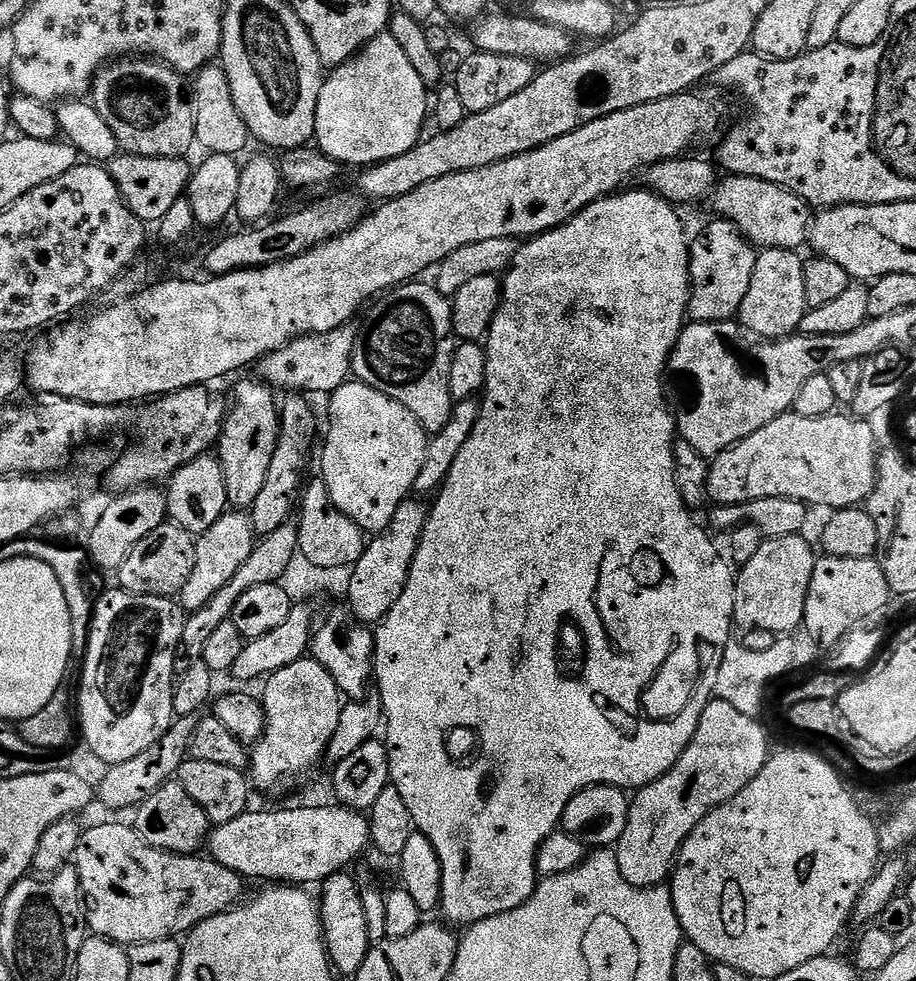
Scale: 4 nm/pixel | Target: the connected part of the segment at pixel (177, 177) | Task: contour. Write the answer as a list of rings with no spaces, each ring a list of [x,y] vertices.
[[[118,154],[107,161],[108,173],[114,178],[126,206],[139,220],[158,222],[166,218],[170,206],[178,202],[188,190],[188,179],[193,169],[188,168],[189,161],[184,158],[150,158],[149,156],[133,156]]]

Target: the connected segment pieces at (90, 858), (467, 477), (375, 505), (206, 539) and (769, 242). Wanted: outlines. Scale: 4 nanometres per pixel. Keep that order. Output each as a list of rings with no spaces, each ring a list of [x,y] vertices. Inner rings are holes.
[[[96,824],[93,828],[85,827],[80,834],[80,845],[74,857],[74,867],[78,875],[80,875],[80,890],[84,902],[84,910],[86,913],[86,924],[95,935],[104,937],[105,940],[114,940],[121,946],[131,946],[141,944],[142,942],[154,942],[155,940],[166,940],[169,938],[180,938],[185,934],[197,928],[203,920],[209,920],[210,917],[216,916],[219,912],[226,912],[233,907],[245,895],[244,884],[245,877],[239,876],[234,870],[226,870],[226,866],[222,866],[216,860],[211,858],[203,858],[196,854],[185,854],[183,852],[163,852],[157,848],[151,848],[146,841],[140,839],[140,835],[136,832],[135,827],[124,824]]]
[[[651,190],[643,191],[621,191],[619,194],[596,200],[590,206],[582,209],[567,224],[563,224],[561,228],[556,228],[552,232],[544,232],[541,236],[533,236],[527,242],[519,245],[515,258],[508,265],[506,273],[503,275],[500,307],[492,317],[486,335],[488,357],[486,358],[486,382],[484,383],[482,403],[480,404],[480,417],[470,434],[470,438],[466,438],[466,446],[462,446],[462,450],[454,458],[454,466],[450,466],[450,474],[435,493],[434,499],[436,501],[430,504],[428,521],[422,530],[420,545],[414,554],[414,562],[410,566],[406,590],[402,590],[402,598],[398,598],[398,602],[394,602],[390,614],[384,616],[374,632],[376,641],[374,684],[375,687],[376,684],[380,687],[378,695],[380,704],[384,707],[382,728],[383,731],[388,731],[386,743],[388,745],[390,774],[392,775],[390,784],[391,787],[398,790],[398,794],[402,794],[402,802],[406,802],[406,810],[410,810],[410,818],[415,831],[425,835],[430,840],[431,845],[434,846],[434,850],[437,851],[438,861],[441,862],[441,896],[438,908],[440,912],[444,911],[445,918],[443,917],[443,919],[452,926],[457,926],[456,924],[471,926],[491,916],[506,914],[510,910],[522,906],[532,897],[538,883],[536,852],[540,848],[540,843],[549,834],[557,831],[562,814],[566,810],[566,802],[570,802],[570,798],[574,798],[574,794],[578,794],[584,788],[589,788],[595,784],[609,784],[615,788],[639,790],[645,788],[650,782],[662,778],[662,774],[666,774],[675,766],[678,758],[682,758],[686,746],[690,746],[690,742],[698,730],[698,722],[702,718],[709,700],[713,699],[716,683],[718,682],[722,650],[727,648],[733,639],[737,577],[734,575],[733,565],[724,556],[725,561],[720,557],[720,552],[712,545],[711,538],[696,525],[696,520],[692,517],[695,515],[685,504],[676,485],[676,449],[674,447],[678,439],[676,418],[673,409],[670,410],[664,405],[664,384],[660,381],[660,375],[663,372],[665,375],[668,368],[668,357],[672,355],[674,346],[680,337],[680,332],[684,329],[686,317],[689,315],[688,298],[692,295],[692,279],[688,273],[689,251],[687,248],[690,244],[690,236],[684,233],[684,224],[680,221],[679,214],[676,213],[679,211],[672,204]],[[566,621],[575,624],[584,636],[586,663],[579,678],[573,678],[571,675],[561,672],[560,661],[556,654],[556,637],[560,635],[560,629],[564,627]]]
[[[359,382],[343,384],[337,392],[331,393],[329,400],[332,400],[328,404],[329,432],[328,437],[324,440],[324,453],[320,456],[319,475],[326,482],[326,490],[330,490],[330,498],[334,502],[334,506],[338,506],[338,510],[342,510],[342,514],[346,514],[346,518],[354,521],[365,534],[379,534],[388,529],[402,501],[409,499],[413,495],[416,479],[422,470],[422,462],[426,462],[428,457],[429,433],[425,432],[422,425],[418,422],[418,418],[414,418],[414,414],[410,414],[410,410],[406,410],[406,406],[394,402],[394,398],[390,398],[386,394],[382,394],[378,390],[374,390],[370,386]]]
[[[228,510],[220,516],[205,533],[196,540],[196,553],[194,554],[194,570],[190,570],[190,578],[186,578],[186,586],[182,586],[178,597],[178,604],[185,613],[199,612],[207,608],[208,604],[238,574],[242,562],[250,558],[254,547],[254,533],[252,531],[252,517],[244,510]]]
[[[725,175],[710,193],[712,208],[721,220],[729,220],[741,236],[757,249],[790,248],[800,250],[808,244],[808,229],[814,219],[813,209],[805,200],[774,182],[753,176]]]

